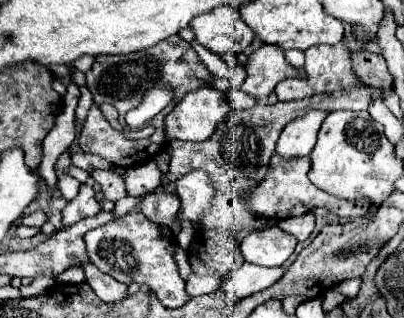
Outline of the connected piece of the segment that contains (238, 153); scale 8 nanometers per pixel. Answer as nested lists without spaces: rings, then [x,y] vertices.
[[[348,88],[344,92],[334,92],[334,94],[324,94],[324,96],[312,96],[312,100],[294,100],[294,102],[276,102],[272,106],[268,104],[256,104],[252,110],[242,110],[242,112],[230,112],[214,130],[214,134],[204,140],[204,142],[182,142],[182,140],[172,140],[166,152],[170,154],[170,170],[164,174],[164,184],[166,182],[176,182],[186,170],[200,168],[212,176],[212,182],[218,188],[218,198],[216,204],[212,204],[212,212],[208,212],[208,220],[204,220],[204,230],[198,234],[198,240],[192,242],[190,246],[190,266],[192,274],[186,282],[186,292],[190,298],[202,296],[202,294],[212,294],[222,288],[224,276],[228,272],[234,272],[244,264],[244,258],[240,254],[238,242],[234,240],[236,232],[242,228],[256,224],[262,226],[268,220],[252,216],[240,204],[240,196],[244,190],[248,190],[252,184],[258,184],[264,178],[264,172],[268,168],[268,160],[274,154],[274,146],[278,140],[280,130],[292,122],[298,116],[304,116],[310,112],[314,106],[324,112],[334,112],[336,110],[362,111],[368,108],[370,102],[370,92],[368,90],[358,90],[358,88]]]

